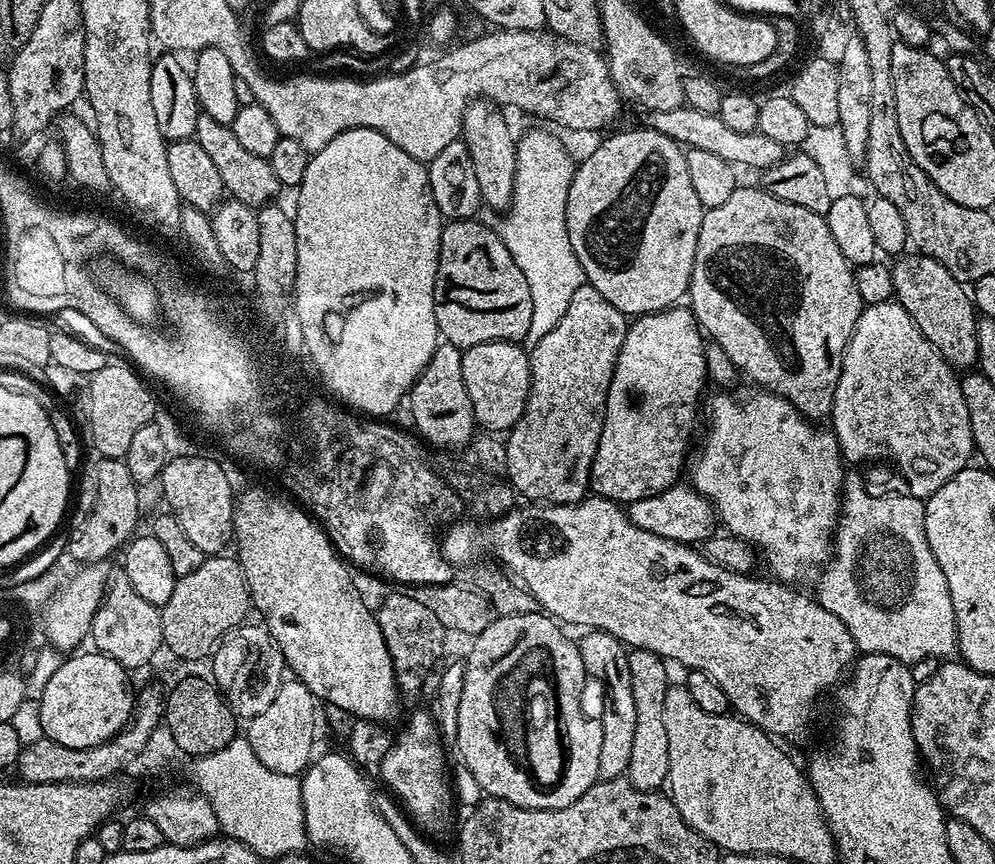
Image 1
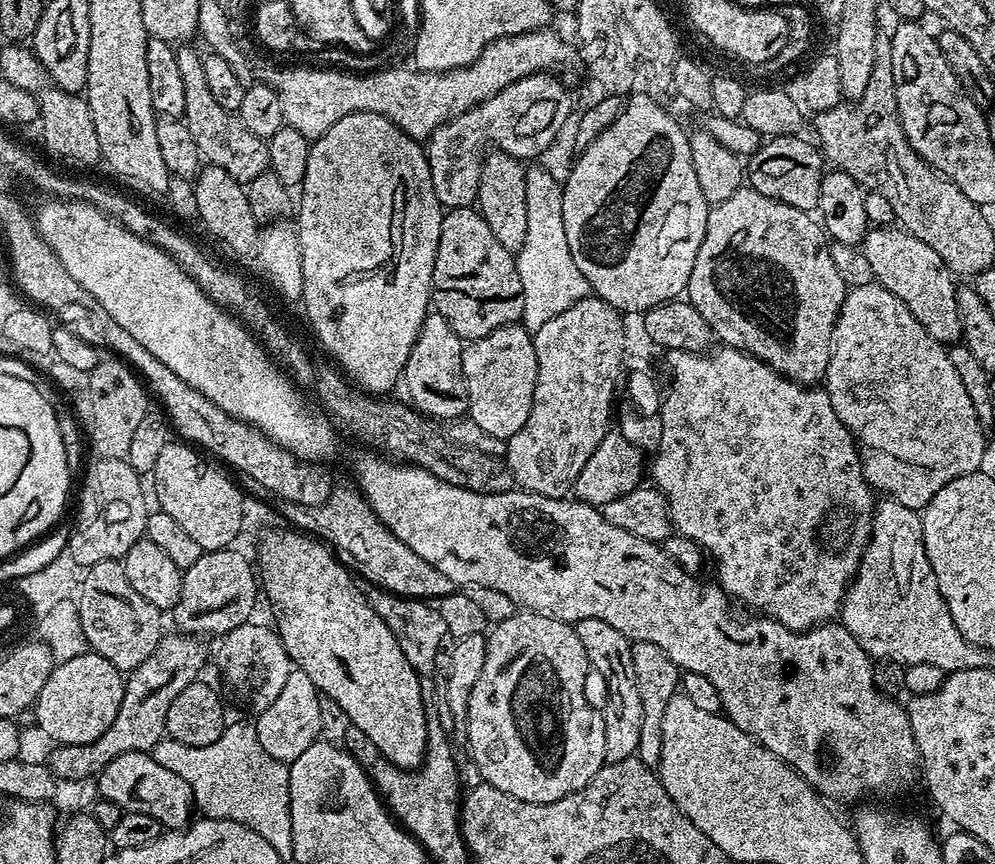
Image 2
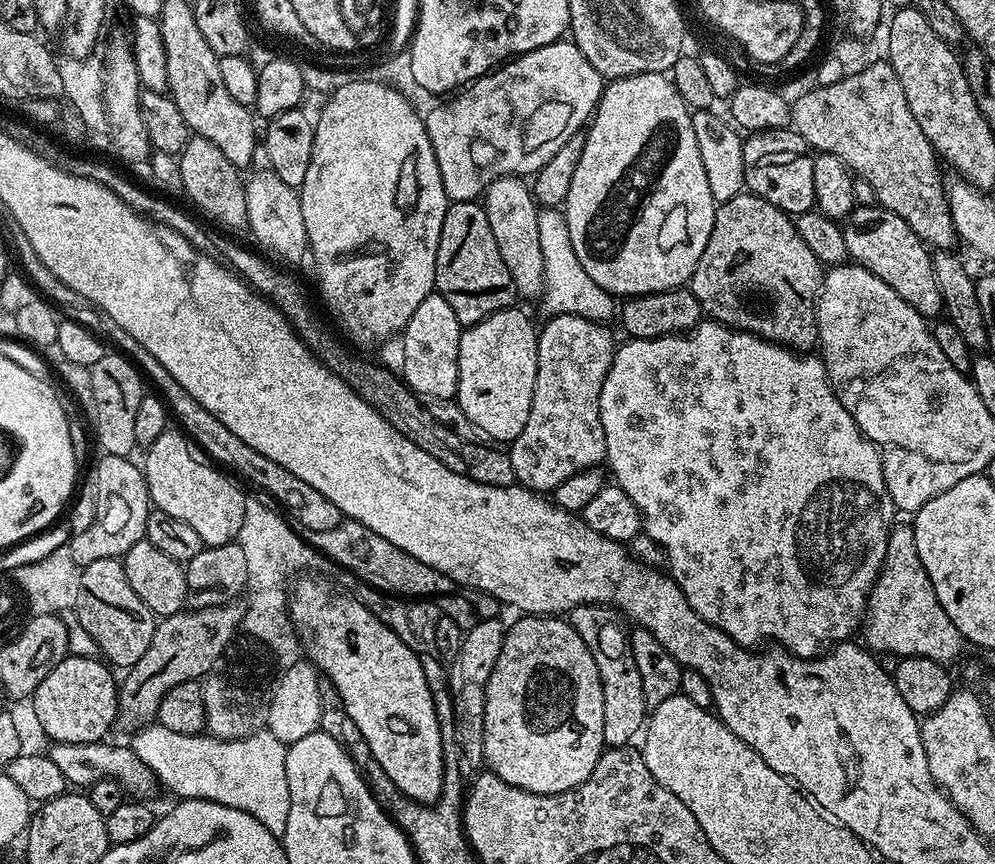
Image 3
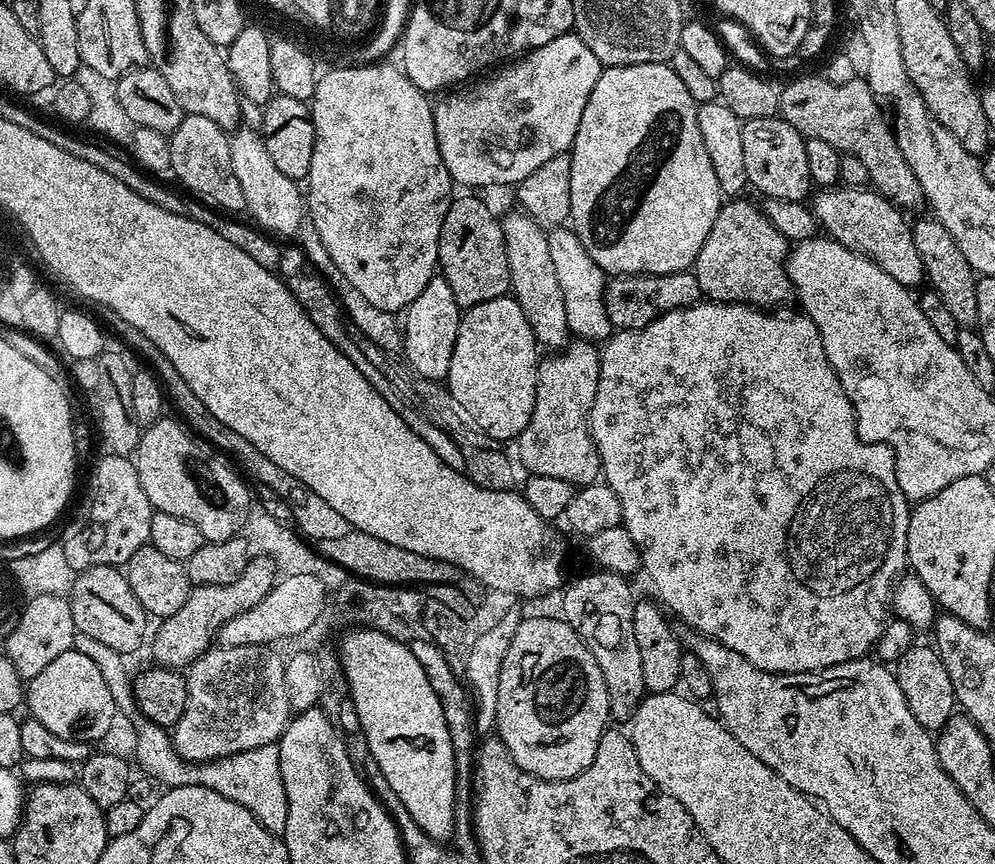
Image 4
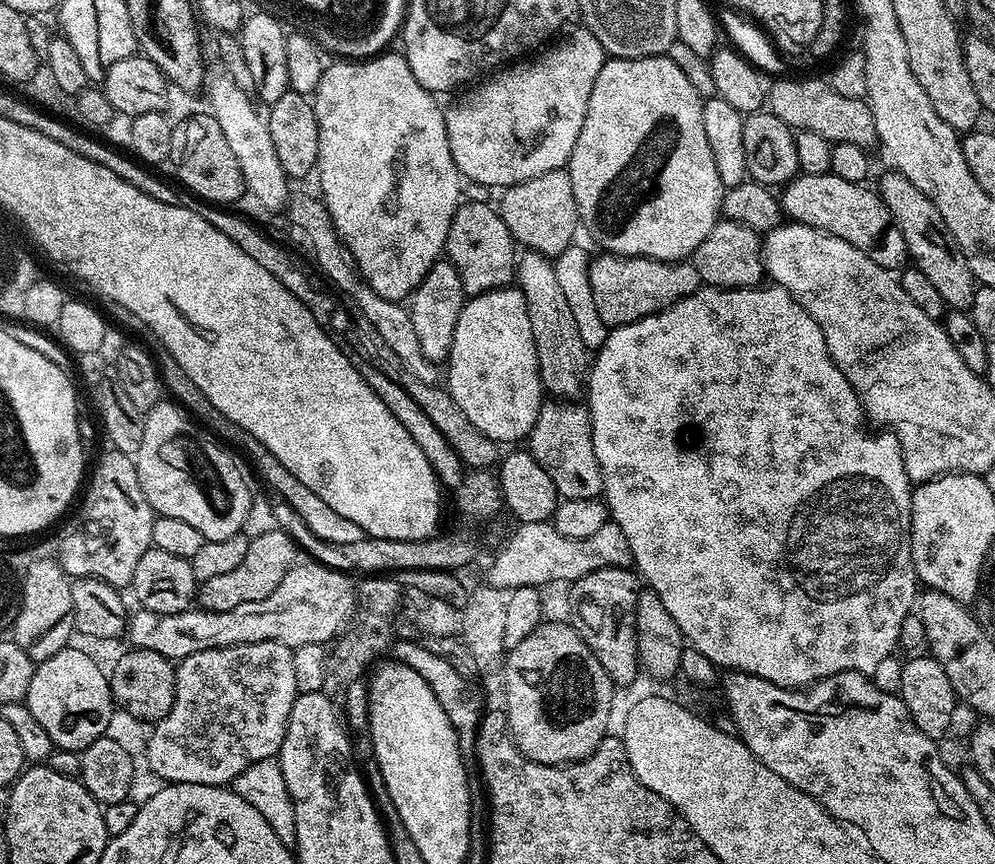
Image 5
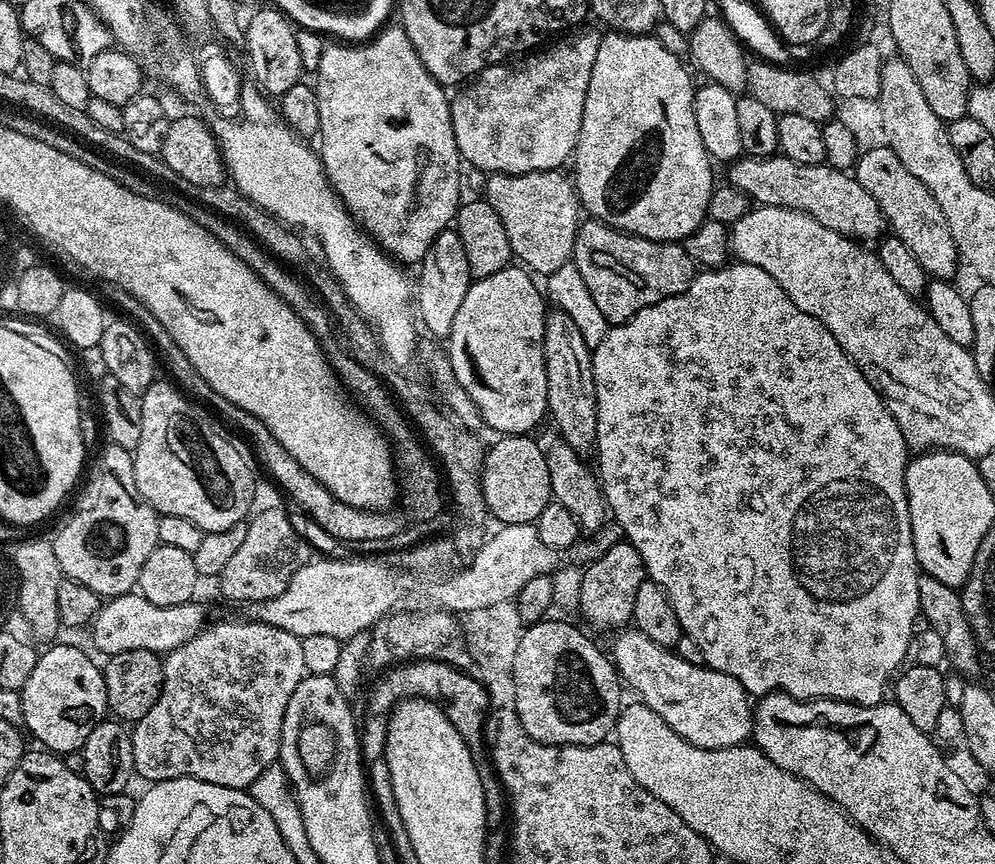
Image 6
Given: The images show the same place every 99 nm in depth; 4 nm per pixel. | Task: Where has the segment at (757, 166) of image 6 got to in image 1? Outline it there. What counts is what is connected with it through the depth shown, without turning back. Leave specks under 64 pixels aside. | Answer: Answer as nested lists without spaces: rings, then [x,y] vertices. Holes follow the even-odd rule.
[[[904,254],[891,265],[892,290],[897,304],[901,304],[914,318],[914,326],[942,354],[945,362],[956,370],[968,370],[977,363],[978,342],[976,321],[978,313],[969,289],[934,258],[923,254]]]

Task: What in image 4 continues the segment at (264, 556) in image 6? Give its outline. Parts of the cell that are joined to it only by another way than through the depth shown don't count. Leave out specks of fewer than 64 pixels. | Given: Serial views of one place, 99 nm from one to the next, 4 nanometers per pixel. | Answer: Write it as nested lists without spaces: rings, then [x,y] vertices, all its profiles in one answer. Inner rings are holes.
[[[252,556],[248,561],[246,570],[234,578],[234,582],[226,582],[222,586],[202,586],[195,585],[188,594],[188,600],[174,614],[163,617],[159,621],[160,629],[151,637],[152,656],[157,665],[161,668],[173,670],[187,669],[188,665],[194,663],[196,659],[213,647],[217,639],[220,627],[230,618],[250,610],[250,606],[258,606],[266,594],[278,582],[278,571],[276,564],[270,557]]]

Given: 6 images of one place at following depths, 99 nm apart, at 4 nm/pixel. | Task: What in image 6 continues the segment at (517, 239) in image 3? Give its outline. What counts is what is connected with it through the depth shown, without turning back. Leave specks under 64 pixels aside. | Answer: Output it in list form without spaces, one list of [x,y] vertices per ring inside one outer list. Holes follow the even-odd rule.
[[[552,310],[544,317],[544,357],[546,358],[546,398],[548,416],[560,431],[559,439],[578,453],[584,454],[595,445],[598,418],[596,417],[596,395],[594,394],[594,370],[592,369],[592,349],[586,346],[586,338],[578,331],[578,326],[559,310]]]

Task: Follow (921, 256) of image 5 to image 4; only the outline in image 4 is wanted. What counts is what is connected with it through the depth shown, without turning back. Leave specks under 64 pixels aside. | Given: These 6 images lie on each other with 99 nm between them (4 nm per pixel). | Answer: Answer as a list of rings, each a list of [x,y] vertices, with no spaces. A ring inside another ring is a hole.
[[[927,219],[912,224],[914,246],[918,246],[918,254],[924,263],[927,283],[931,291],[936,292],[938,298],[942,298],[942,306],[950,310],[957,329],[975,329],[978,318],[978,290],[976,289],[978,273],[970,266],[970,262],[966,262],[966,254],[958,250],[958,242],[950,238],[950,230],[946,230],[946,226],[942,226],[942,222],[938,219]]]

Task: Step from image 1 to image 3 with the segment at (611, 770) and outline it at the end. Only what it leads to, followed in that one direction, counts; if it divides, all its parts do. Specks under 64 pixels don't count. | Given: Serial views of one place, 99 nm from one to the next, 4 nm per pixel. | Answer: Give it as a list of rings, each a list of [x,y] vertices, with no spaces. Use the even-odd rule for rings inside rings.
[[[583,604],[572,609],[570,613],[570,623],[572,629],[586,642],[586,650],[594,654],[594,662],[598,666],[598,674],[602,682],[602,694],[604,695],[604,742],[608,748],[631,745],[636,736],[641,735],[646,724],[646,717],[650,709],[646,698],[642,694],[642,677],[638,675],[638,666],[634,666],[634,654],[632,653],[632,642],[627,631],[623,632],[612,619],[617,619],[616,609],[608,607],[606,604]]]

